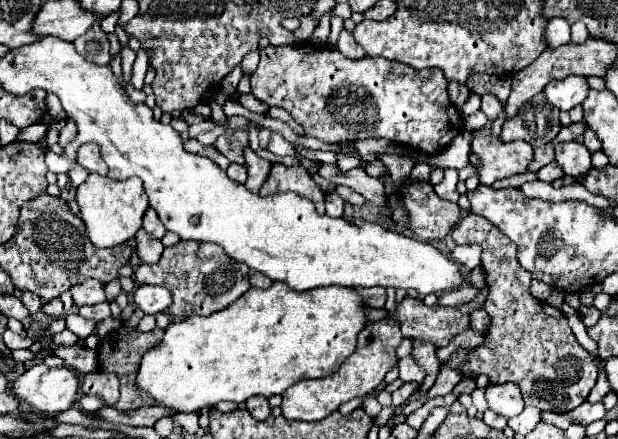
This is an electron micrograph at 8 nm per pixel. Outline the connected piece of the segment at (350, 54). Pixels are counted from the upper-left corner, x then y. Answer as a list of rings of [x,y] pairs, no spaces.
[[[343,30],[341,36],[339,36],[339,50],[341,50],[347,58],[355,58],[355,60],[367,56],[365,50],[363,50],[355,40],[353,40],[351,32],[347,32],[347,30]]]

